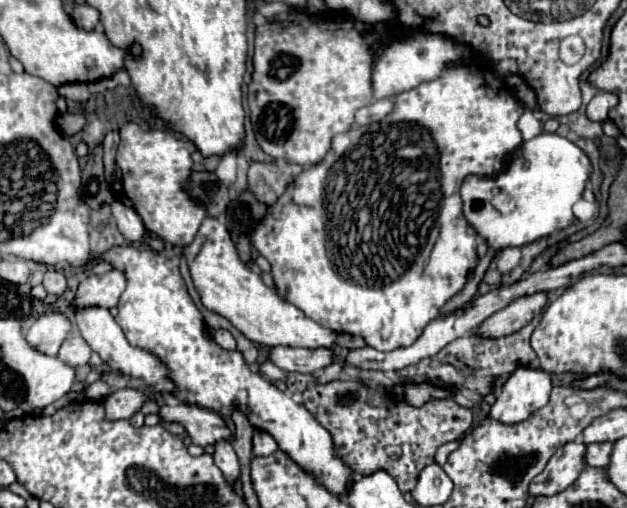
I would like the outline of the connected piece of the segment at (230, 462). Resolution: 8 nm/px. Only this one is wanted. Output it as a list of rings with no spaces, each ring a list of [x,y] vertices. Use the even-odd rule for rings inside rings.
[[[227,441],[217,443],[217,445],[215,445],[213,459],[215,459],[215,465],[223,471],[227,483],[233,487],[233,485],[239,481],[239,477],[241,477],[239,457],[237,457],[237,453],[233,451],[233,445],[227,443]]]

